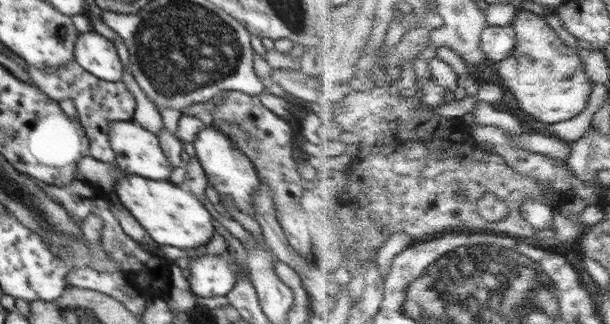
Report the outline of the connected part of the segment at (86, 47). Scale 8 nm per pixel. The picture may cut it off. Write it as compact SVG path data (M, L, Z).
M96 31L79 33L74 57L85 71L104 82L122 80L123 67L114 42Z

